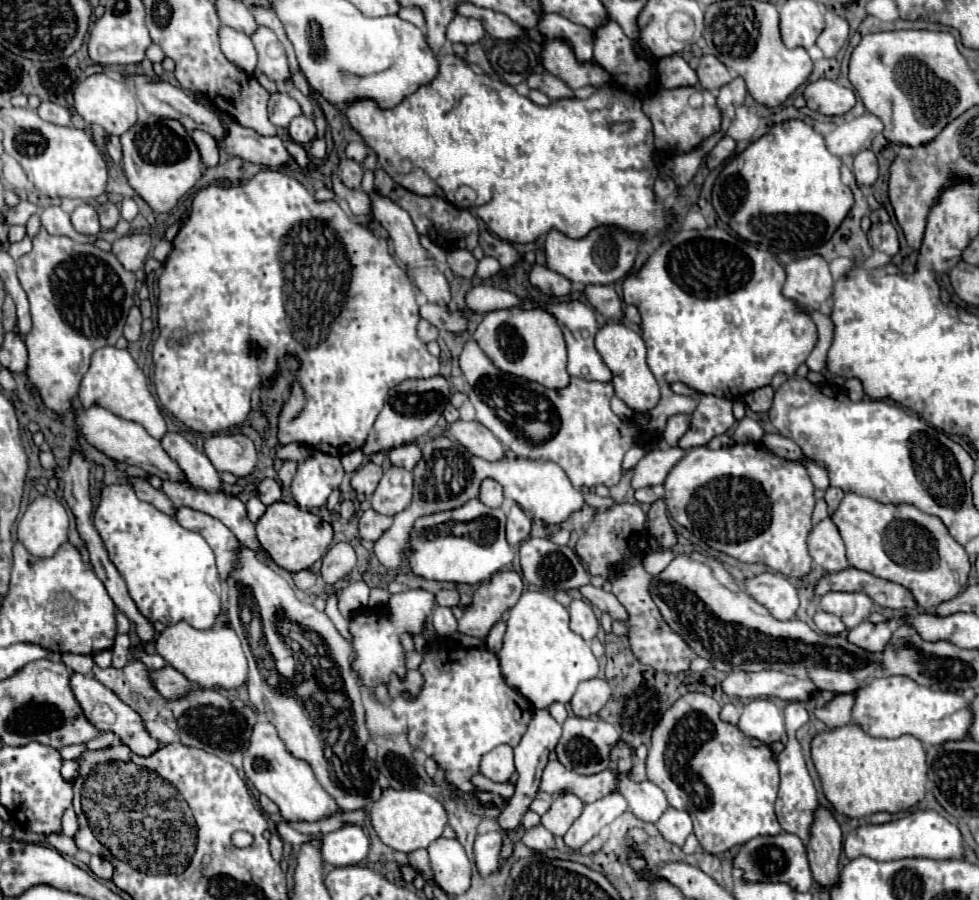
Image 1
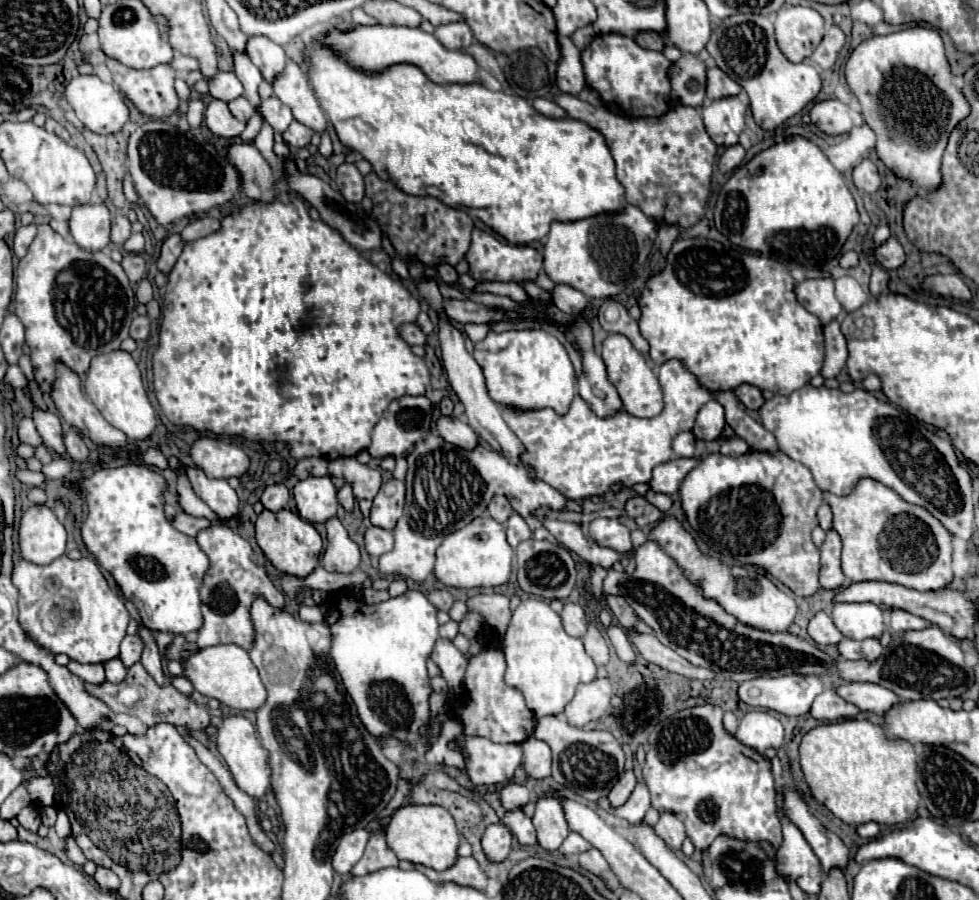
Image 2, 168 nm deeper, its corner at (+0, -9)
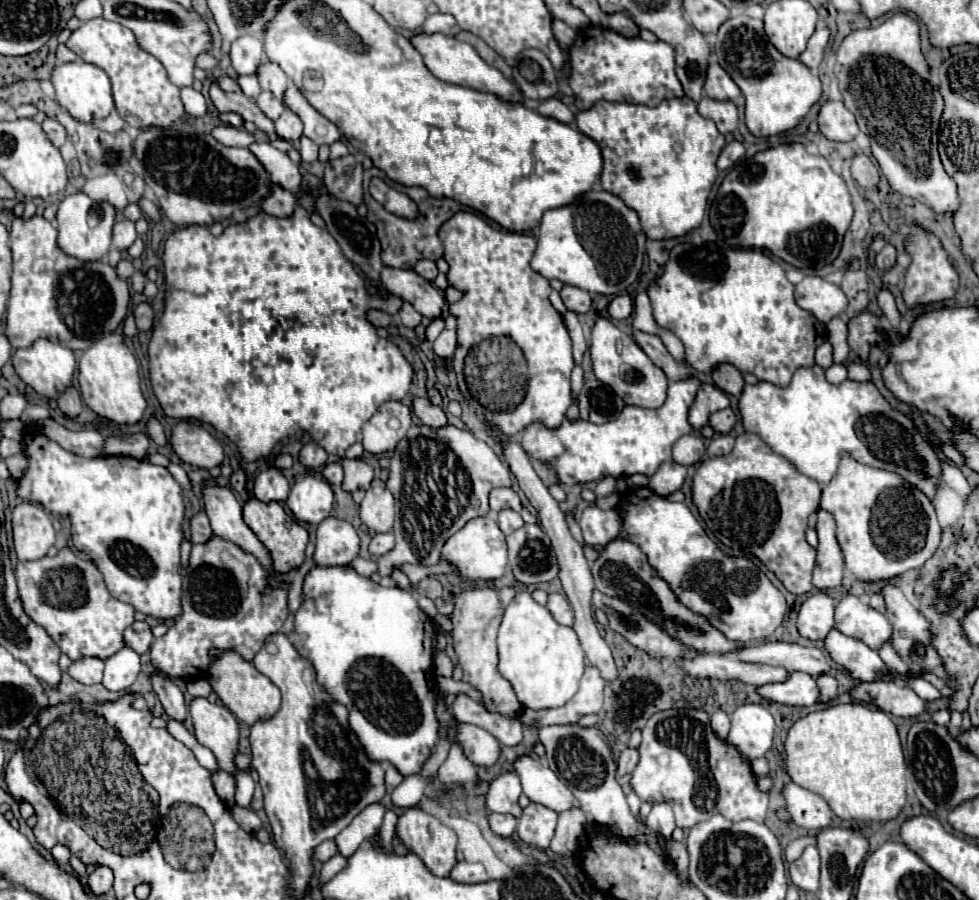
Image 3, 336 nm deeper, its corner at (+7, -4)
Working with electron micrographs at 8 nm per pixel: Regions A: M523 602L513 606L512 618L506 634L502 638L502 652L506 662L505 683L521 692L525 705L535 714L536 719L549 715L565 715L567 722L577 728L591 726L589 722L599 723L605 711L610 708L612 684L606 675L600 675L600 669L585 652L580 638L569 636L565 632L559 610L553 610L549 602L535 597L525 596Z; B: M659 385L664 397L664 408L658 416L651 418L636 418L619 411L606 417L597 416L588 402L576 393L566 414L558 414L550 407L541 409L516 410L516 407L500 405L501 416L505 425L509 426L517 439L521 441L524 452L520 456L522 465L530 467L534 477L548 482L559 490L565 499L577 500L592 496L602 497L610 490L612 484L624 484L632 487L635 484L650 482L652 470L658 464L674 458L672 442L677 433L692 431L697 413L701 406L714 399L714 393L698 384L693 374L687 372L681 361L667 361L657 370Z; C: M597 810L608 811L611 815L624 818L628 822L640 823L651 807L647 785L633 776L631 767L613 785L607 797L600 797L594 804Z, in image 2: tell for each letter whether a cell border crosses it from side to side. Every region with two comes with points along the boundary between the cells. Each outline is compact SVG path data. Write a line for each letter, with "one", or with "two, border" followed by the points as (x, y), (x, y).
A: two, border (600, 675), (586, 683), (582, 682), (575, 689), (573, 697), (566, 704), (563, 713)
B: one
C: two, border (637, 780), (632, 792), (623, 805), (618, 807), (612, 806), (607, 801), (607, 797)

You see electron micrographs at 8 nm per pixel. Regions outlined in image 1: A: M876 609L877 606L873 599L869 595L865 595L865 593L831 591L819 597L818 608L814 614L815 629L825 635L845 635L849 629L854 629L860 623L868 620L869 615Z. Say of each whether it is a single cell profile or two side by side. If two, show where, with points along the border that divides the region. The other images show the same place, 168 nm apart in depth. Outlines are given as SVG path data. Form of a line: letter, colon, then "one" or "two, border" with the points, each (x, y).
A: two, border (818, 608), (836, 615), (847, 630)

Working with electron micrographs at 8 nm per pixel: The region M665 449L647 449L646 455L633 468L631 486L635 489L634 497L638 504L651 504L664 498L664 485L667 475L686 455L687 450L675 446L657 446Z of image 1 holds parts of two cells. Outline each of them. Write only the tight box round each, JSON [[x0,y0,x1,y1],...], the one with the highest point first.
[[631,446,687,490],[634,484,664,504]]

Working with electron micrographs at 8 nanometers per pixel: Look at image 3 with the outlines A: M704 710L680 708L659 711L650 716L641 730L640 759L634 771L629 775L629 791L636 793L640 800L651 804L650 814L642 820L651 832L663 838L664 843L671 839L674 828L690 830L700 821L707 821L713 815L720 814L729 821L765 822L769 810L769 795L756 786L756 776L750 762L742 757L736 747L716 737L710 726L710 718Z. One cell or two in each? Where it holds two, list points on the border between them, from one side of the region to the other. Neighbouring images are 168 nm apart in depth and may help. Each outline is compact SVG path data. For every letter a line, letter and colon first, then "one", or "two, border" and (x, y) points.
A: two, border (651, 804), (665, 801), (671, 807), (677, 826)

